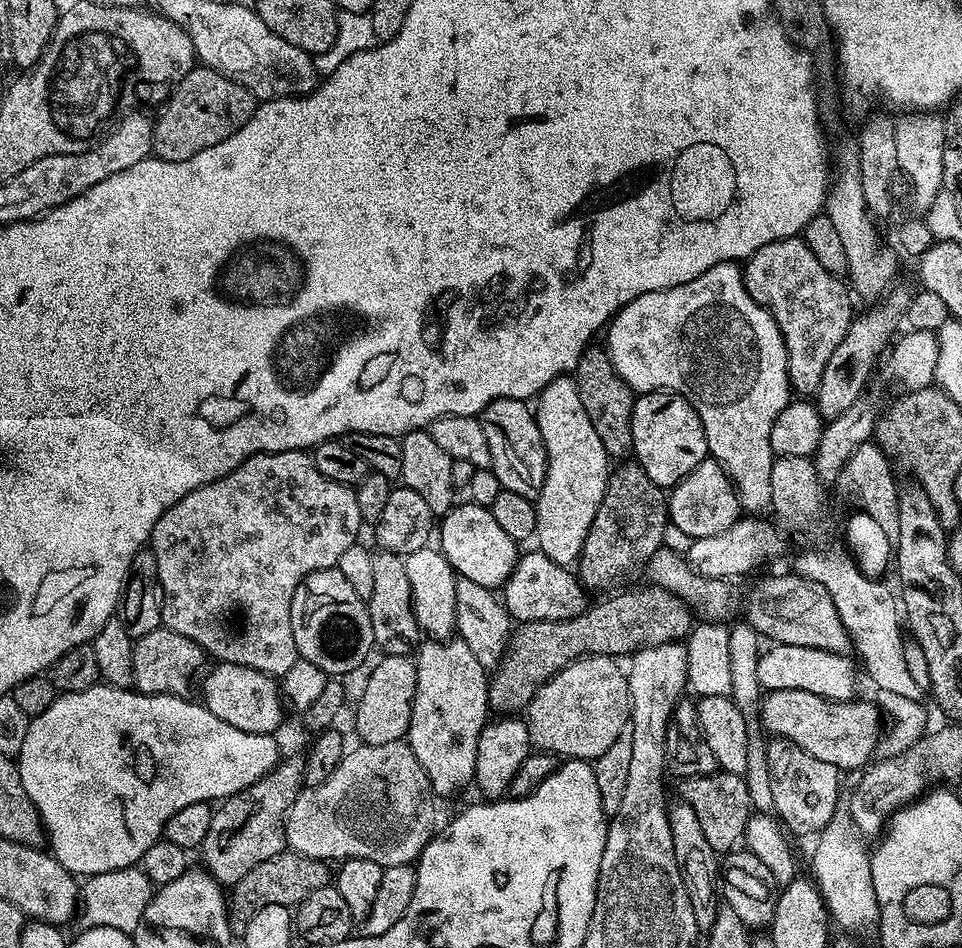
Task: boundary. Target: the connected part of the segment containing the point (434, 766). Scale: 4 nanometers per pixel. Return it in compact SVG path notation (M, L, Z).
M459 638L425 639L415 653L414 659L416 689L406 742L410 750L414 750L414 758L418 758L418 762L422 762L422 766L428 772L433 793L437 797L452 796L459 788L471 785L476 774L478 738L490 719L488 706L490 676L482 662L478 662L478 658L470 654L470 646L466 646L466 642Z

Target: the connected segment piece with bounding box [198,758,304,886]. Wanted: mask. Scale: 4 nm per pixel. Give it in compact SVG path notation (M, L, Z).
M284 758L265 776L258 778L258 782L215 805L210 831L200 844L198 855L204 859L203 867L221 886L237 884L254 870L254 866L258 866L258 862L266 862L266 858L274 858L285 851L284 820L303 788L303 759Z

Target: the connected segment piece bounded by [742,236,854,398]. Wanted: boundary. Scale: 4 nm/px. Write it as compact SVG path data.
M800 236L775 240L759 248L748 257L742 275L748 293L775 318L784 336L793 393L800 398L815 397L830 356L846 337L854 319L854 296L849 285L830 274Z

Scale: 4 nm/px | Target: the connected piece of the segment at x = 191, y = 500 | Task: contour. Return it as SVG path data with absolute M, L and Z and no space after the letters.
M307 451L260 452L257 456L246 458L246 462L242 462L233 472L218 478L213 484L207 484L186 494L186 498L174 502L174 506L170 506L170 510L166 510L162 518L158 518L152 531L150 547L154 558L158 558L158 578L162 593L161 625L174 630L174 634L182 634L193 640L213 661L246 666L265 672L273 678L283 678L286 670L290 670L290 666L294 666L298 659L294 630L290 626L290 606L294 602L294 590L298 590L300 583L312 572L335 568L338 558L342 558L342 553L358 543L359 536L356 535L359 534L360 528L362 529L362 521L355 487L326 478L326 474L321 474L318 466L314 466Z

